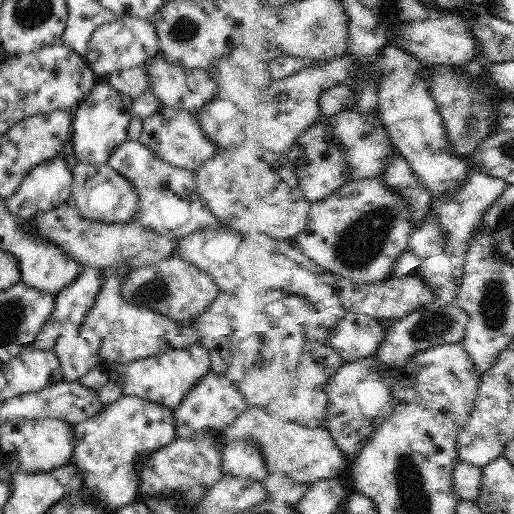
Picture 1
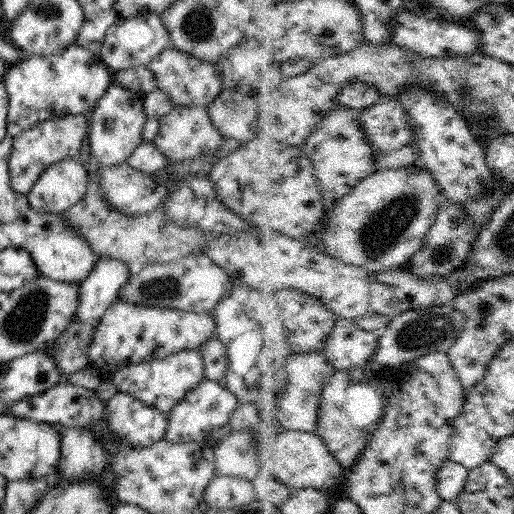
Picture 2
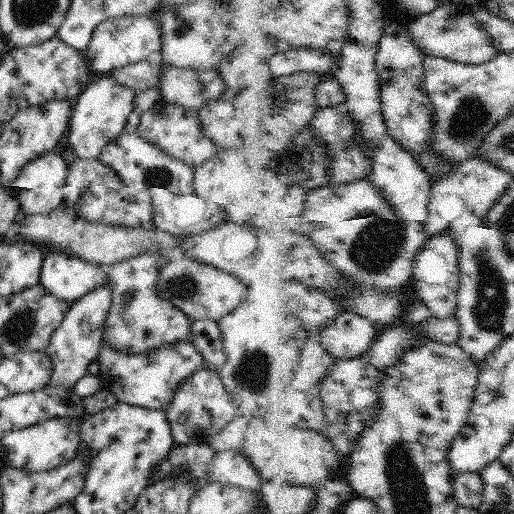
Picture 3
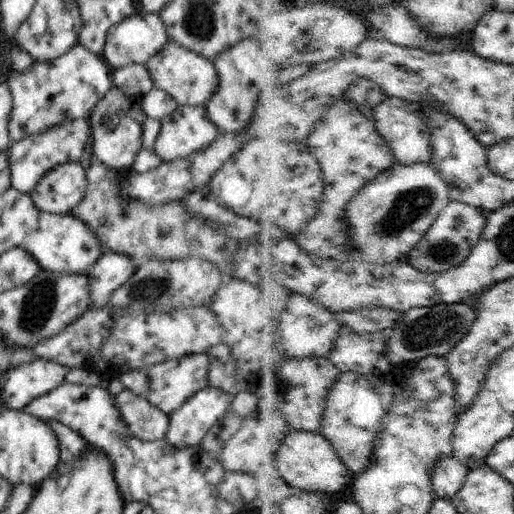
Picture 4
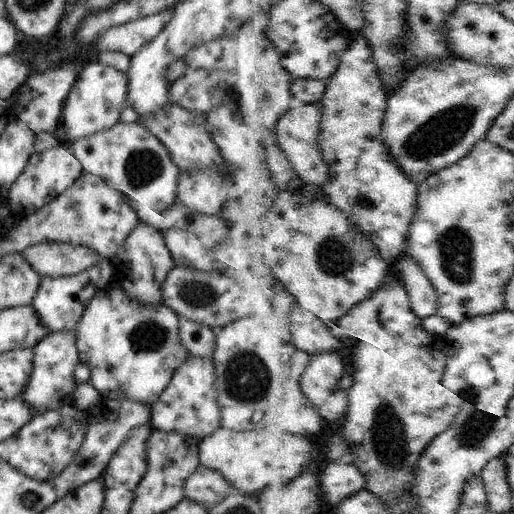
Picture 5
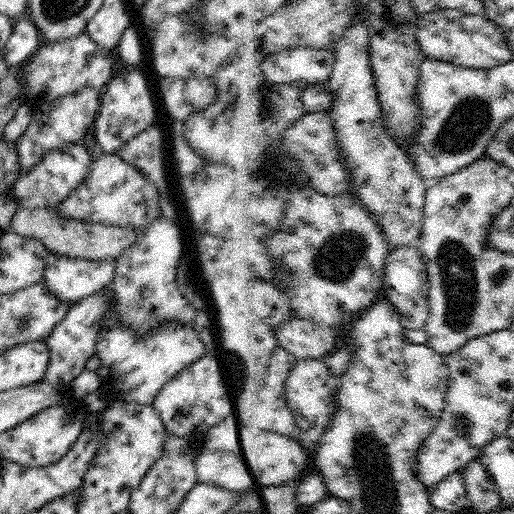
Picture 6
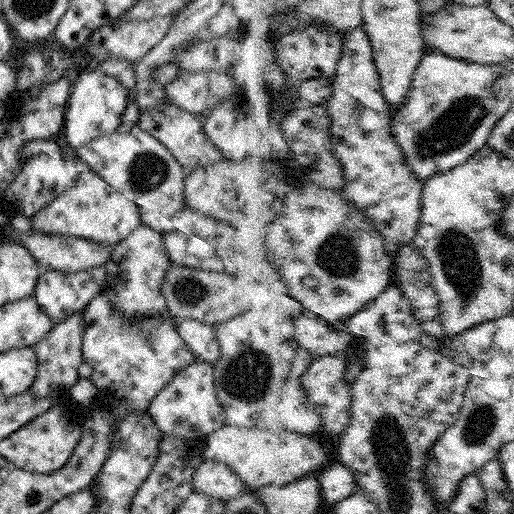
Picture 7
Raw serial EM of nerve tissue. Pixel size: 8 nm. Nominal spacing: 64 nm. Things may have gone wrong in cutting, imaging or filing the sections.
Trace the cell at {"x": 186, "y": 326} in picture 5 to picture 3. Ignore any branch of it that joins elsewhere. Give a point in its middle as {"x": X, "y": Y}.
{"x": 206, "y": 336}

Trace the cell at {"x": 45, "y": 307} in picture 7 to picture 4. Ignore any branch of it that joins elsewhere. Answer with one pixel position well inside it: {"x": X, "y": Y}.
{"x": 62, "y": 243}

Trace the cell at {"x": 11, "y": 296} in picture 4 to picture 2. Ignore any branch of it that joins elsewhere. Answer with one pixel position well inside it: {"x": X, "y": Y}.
{"x": 19, "y": 323}

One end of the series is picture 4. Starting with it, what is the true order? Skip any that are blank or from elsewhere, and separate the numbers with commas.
4, 2, 1, 3, 6, 7, 5

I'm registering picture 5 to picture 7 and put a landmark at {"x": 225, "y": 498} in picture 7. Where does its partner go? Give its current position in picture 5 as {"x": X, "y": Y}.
{"x": 226, "y": 500}

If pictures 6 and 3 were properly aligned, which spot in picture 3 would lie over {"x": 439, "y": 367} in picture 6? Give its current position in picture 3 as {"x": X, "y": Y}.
{"x": 466, "y": 363}

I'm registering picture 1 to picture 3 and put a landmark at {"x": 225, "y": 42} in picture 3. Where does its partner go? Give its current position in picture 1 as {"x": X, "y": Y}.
{"x": 224, "y": 46}

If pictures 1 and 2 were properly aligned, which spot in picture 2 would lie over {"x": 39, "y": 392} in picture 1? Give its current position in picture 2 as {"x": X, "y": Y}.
{"x": 27, "y": 395}

